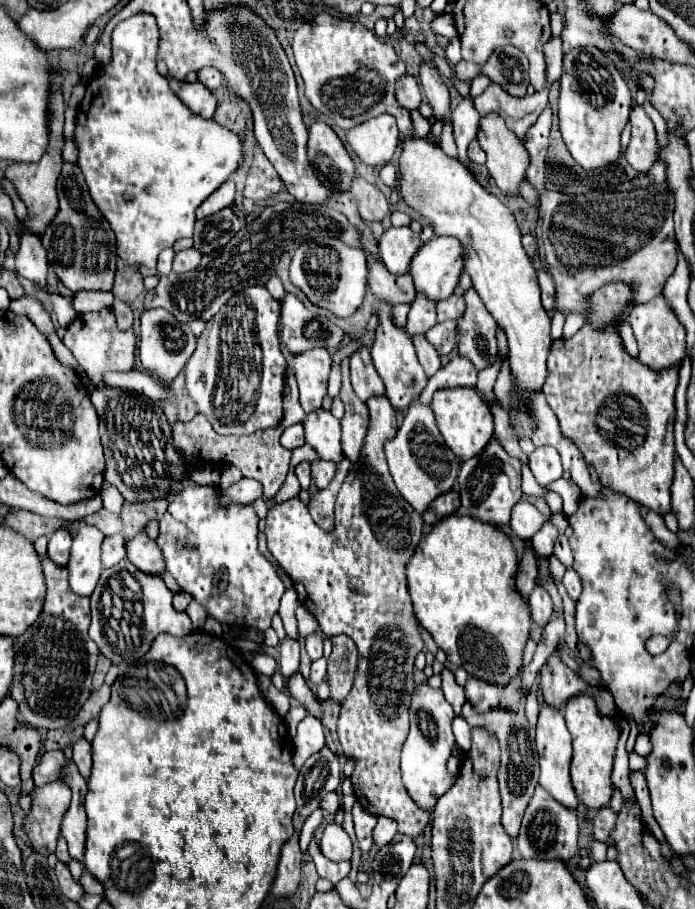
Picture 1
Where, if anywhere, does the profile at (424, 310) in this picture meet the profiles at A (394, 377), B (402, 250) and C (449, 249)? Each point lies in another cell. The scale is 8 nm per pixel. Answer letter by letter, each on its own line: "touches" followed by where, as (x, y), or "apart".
A: touches (407, 333)
B: apart
C: touches (424, 297)

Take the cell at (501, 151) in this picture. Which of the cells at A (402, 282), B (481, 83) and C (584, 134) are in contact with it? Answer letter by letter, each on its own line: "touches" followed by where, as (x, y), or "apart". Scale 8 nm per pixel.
A: apart
B: apart
C: apart

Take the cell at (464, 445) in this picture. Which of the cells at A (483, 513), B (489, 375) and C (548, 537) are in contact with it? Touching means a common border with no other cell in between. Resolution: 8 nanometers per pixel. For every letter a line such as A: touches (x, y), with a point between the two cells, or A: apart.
A: touches (479, 451)
B: touches (482, 394)
C: apart

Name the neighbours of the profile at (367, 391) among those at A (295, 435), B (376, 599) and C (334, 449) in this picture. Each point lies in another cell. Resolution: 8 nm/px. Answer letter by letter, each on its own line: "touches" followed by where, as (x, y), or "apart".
A: apart
B: touches (375, 394)
C: apart

